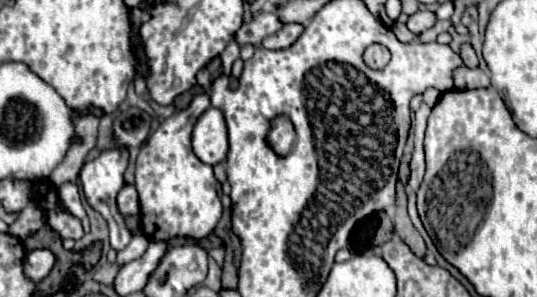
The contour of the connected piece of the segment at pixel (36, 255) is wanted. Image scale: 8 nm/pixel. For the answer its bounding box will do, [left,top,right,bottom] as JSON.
[24,249,56,281]

